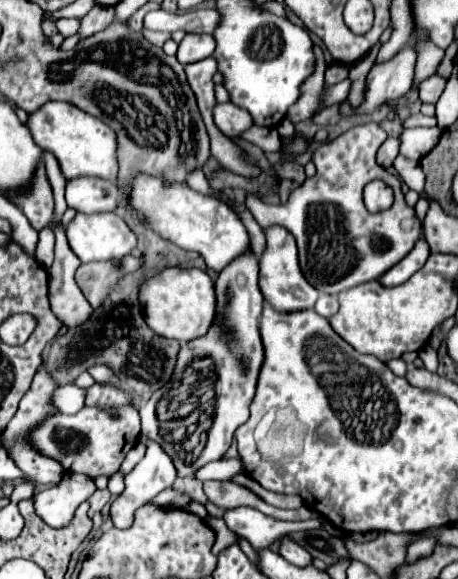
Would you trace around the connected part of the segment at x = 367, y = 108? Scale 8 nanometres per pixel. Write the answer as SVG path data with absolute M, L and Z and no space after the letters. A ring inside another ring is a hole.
M404 46L396 56L392 56L390 60L382 62L382 64L376 64L370 74L368 74L368 80L366 80L366 102L358 108L358 110L352 110L348 102L342 102L342 116L356 116L356 114L366 114L366 112L372 112L374 108L382 106L384 102L394 102L398 100L400 96L404 96L410 88L412 88L412 82L414 82L414 66L416 66L416 50L412 46Z

